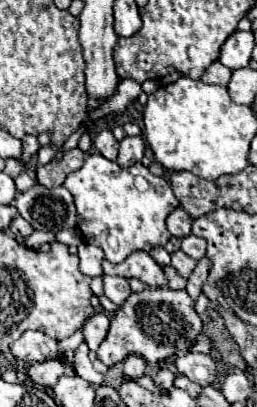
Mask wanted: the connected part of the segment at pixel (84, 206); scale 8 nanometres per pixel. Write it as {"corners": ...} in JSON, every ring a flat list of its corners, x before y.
{"corners":[[89,153,83,167,71,171,63,185,73,195,77,227,85,235,83,239,101,247,107,261,121,263,133,251,151,251,153,247,163,247,171,239,165,219,179,201,173,195,171,185,163,177,155,177,143,163,123,169,101,153]]}

